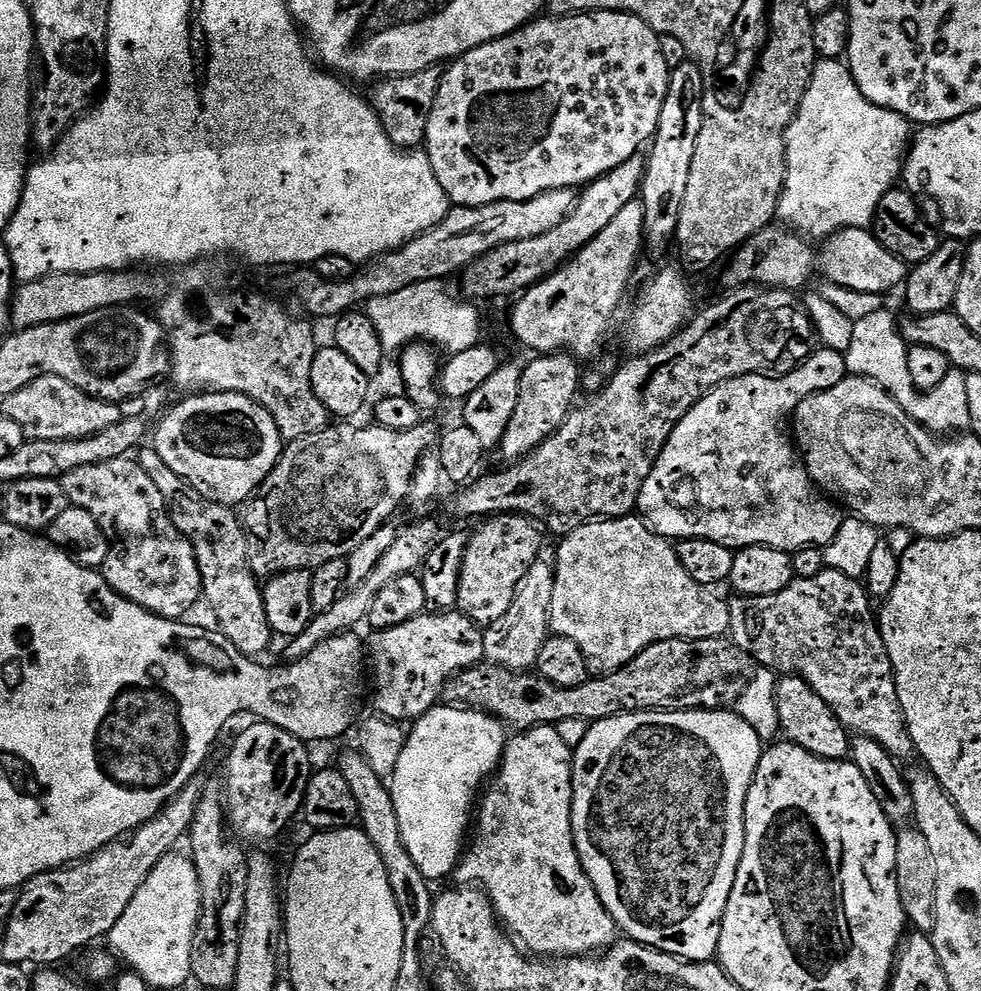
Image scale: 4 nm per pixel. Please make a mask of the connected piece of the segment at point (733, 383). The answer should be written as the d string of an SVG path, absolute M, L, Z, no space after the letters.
M820 346L805 364L799 364L790 374L739 376L706 393L684 415L682 422L674 426L674 434L670 434L662 454L658 454L650 478L642 482L636 503L640 519L665 540L679 542L702 538L733 550L770 546L791 554L798 548L831 543L846 519L845 513L810 478L790 435L789 420L806 397L838 386L847 375L844 353Z

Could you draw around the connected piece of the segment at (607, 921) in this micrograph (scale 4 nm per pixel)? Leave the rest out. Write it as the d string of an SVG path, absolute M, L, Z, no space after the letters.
M555 726L516 732L513 737L513 740L511 737L505 743L504 759L500 761L498 771L491 777L479 801L474 835L456 865L455 883L460 886L479 886L487 892L501 925L537 957L586 956L607 950L617 943L618 929L614 918L602 904L602 898L598 898L598 890L594 890L574 842L573 749L562 742Z

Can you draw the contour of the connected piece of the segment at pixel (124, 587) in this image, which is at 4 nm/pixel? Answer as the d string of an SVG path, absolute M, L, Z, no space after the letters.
M125 458L98 462L98 466L82 466L79 470L70 470L70 474L62 478L62 483L69 505L87 510L94 522L102 526L102 534L106 534L108 563L102 575L116 593L167 620L187 617L184 615L196 603L201 603L200 571L194 558L192 543L174 526L166 498L160 493L158 486L154 486L146 470L142 470L139 459Z

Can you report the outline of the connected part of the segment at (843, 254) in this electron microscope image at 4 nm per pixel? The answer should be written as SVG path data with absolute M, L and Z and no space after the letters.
M847 228L835 232L823 241L820 252L820 272L825 281L842 286L846 290L865 292L871 296L883 297L884 292L892 292L905 283L910 271L909 265L898 259L867 228Z

